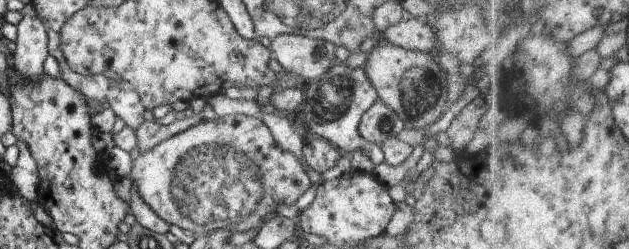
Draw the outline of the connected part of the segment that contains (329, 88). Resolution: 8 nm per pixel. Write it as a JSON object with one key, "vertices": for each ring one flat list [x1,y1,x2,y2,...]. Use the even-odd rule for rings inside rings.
{"vertices":[[336,65,329,69,320,78,306,82,303,90,303,100,294,113,294,117,302,123,308,135,325,139,337,150,365,151,365,155,378,165,383,162,383,153,377,145,367,143,361,139,358,133,358,124,361,115,377,100,375,89,369,84,361,68,345,68]]}

